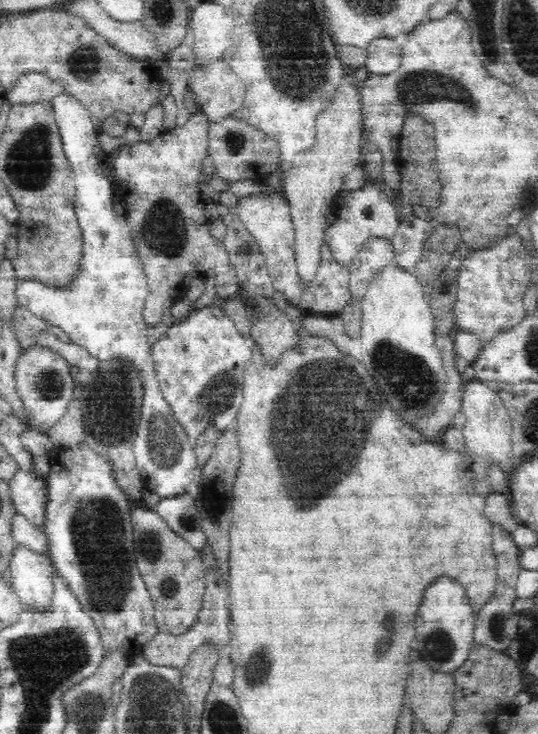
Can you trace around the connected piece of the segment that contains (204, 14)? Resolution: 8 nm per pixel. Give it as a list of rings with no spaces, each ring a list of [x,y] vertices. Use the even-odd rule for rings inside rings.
[[[206,2],[192,8],[191,25],[196,36],[196,46],[194,46],[195,62],[208,64],[222,58],[222,53],[227,50],[232,42],[232,30],[234,30],[233,15],[224,5],[217,2]]]

